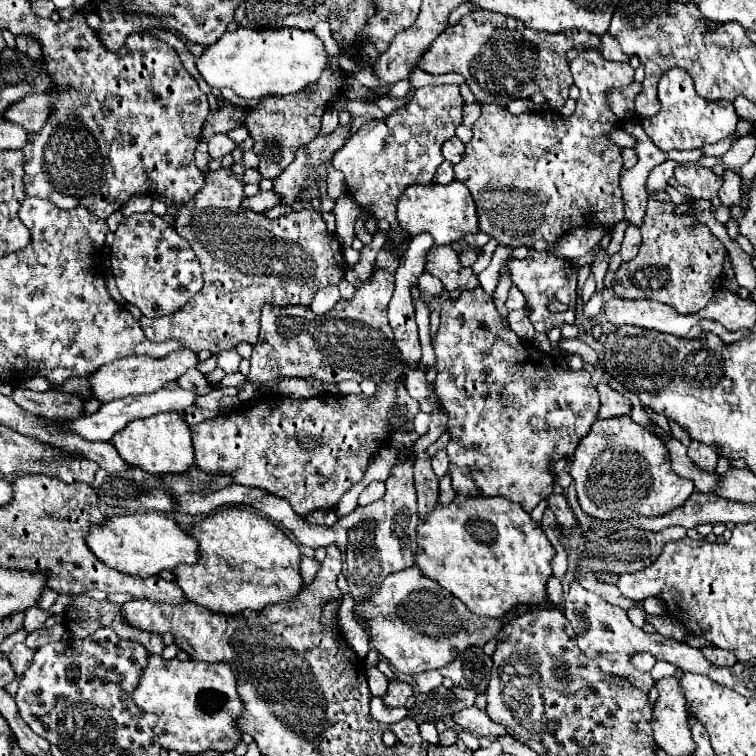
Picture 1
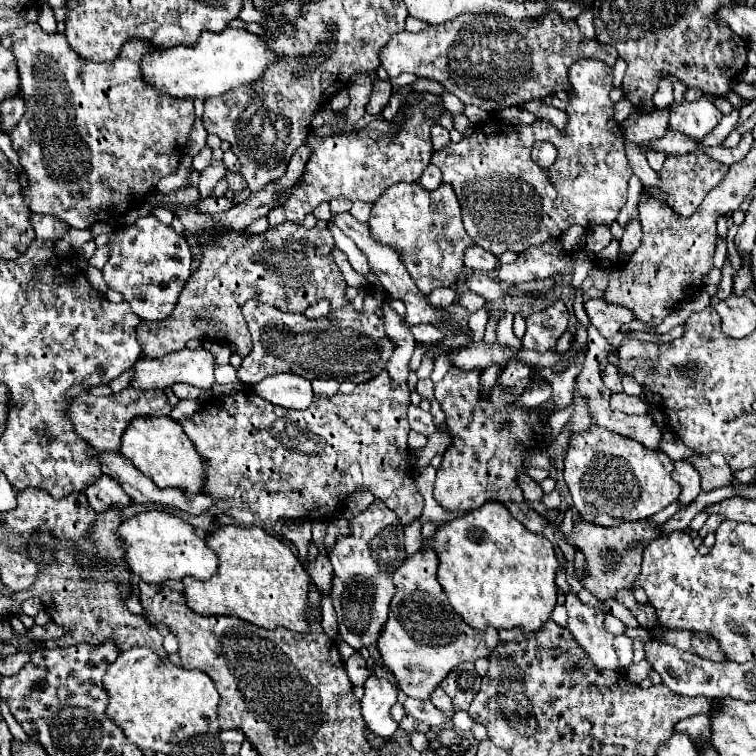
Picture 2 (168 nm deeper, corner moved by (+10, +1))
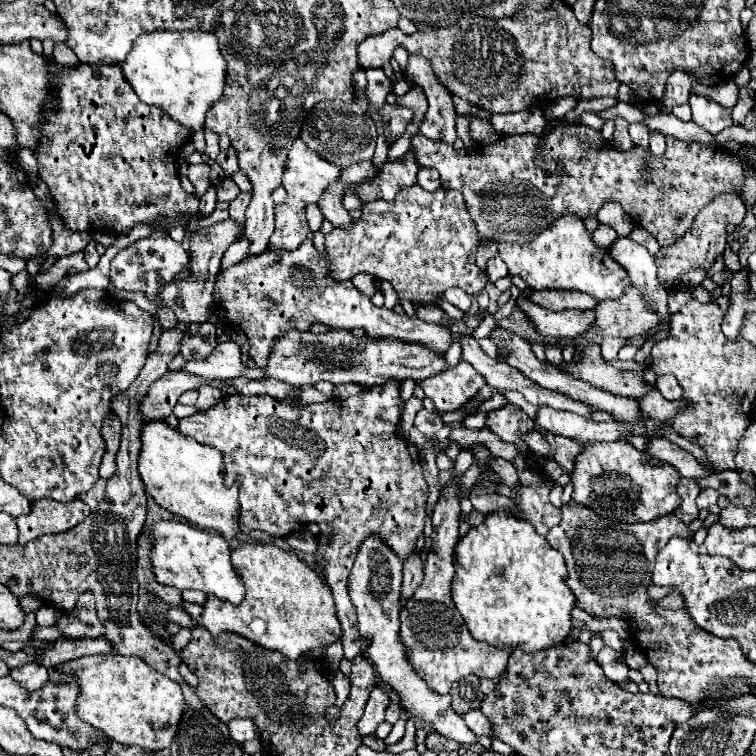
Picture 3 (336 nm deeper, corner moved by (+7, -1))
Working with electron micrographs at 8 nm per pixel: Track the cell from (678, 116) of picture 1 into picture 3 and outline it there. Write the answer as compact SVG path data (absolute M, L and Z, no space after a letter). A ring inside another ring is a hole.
M696 93L690 95L688 103L692 109L692 121L696 125L700 125L702 129L706 129L708 133L716 135L722 129L732 125L732 111L730 109L726 109L726 107L722 107L702 95L696 95Z

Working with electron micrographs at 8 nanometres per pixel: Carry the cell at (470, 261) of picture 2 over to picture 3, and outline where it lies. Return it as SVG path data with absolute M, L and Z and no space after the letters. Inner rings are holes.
M494 255L492 259L488 259L486 273L488 273L488 279L494 283L494 281L498 281L498 279L508 275L508 267L504 267L504 261L500 259L500 255Z

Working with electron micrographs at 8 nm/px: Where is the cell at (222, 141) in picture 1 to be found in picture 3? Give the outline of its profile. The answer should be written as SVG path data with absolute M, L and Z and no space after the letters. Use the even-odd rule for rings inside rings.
M204 163L190 165L188 179L190 179L192 185L194 185L194 197L200 199L200 197L208 191L208 187L210 187L210 179L208 179L208 175L210 175L210 167L208 167L208 165L204 165Z

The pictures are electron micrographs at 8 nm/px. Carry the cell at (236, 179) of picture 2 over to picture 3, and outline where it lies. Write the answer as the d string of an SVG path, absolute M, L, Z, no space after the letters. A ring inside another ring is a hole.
M240 193L240 195L230 203L230 207L228 207L230 219L232 219L236 225L240 225L240 229L244 229L244 211L246 211L248 203L250 203L250 193Z

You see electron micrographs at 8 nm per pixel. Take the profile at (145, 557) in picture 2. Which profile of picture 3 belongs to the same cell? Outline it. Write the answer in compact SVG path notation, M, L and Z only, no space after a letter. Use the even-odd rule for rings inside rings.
M160 521L150 531L156 537L152 549L152 565L154 575L162 585L184 589L198 589L206 595L214 595L218 599L230 601L238 605L244 599L244 583L236 569L230 563L230 543L218 533L206 533L188 523L180 521Z

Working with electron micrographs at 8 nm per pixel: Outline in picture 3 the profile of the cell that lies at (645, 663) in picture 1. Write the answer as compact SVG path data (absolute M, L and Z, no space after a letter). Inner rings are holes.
M602 631L600 637L602 637L602 641L604 641L606 647L612 647L616 651L622 651L622 641L620 641L620 637L618 637L616 631Z

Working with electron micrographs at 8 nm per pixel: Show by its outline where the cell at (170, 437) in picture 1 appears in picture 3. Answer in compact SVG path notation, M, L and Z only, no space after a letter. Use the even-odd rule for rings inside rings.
M148 421L140 439L140 477L146 485L148 495L152 495L154 501L170 513L188 519L200 529L212 529L220 533L226 541L234 541L240 531L240 483L236 481L230 487L224 483L224 465L220 451L180 437L178 431L168 427L166 421Z

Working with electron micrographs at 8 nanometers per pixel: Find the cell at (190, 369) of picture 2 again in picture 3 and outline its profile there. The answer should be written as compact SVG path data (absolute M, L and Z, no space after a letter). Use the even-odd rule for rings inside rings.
M230 339L218 343L216 351L208 359L200 363L186 363L184 369L194 375L204 375L204 379L234 379L244 375L246 365L242 363L240 345Z

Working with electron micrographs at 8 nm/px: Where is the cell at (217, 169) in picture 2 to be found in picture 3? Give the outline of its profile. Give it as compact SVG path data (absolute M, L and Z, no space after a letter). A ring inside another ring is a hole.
M210 187L208 193L200 199L200 211L204 211L204 217L208 217L208 215L212 215L214 207L216 207L216 189Z

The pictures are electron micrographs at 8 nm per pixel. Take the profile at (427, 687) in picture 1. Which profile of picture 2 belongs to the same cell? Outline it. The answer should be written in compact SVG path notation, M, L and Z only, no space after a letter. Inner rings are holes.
M435 687L431 701L433 701L441 711L445 711L445 715L449 715L449 719L451 719L451 715L453 715L453 705L451 705L449 697L445 695L445 691L443 691L441 687Z

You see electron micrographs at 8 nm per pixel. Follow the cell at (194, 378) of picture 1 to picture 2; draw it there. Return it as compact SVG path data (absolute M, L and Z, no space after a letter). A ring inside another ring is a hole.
M185 383L171 385L171 389L179 399L199 399L199 395L201 395L201 389L195 389L193 385L185 385Z

